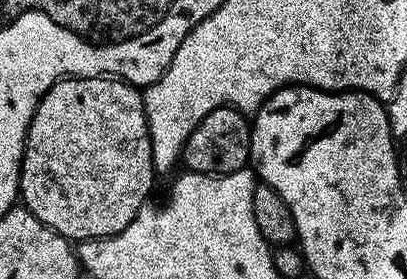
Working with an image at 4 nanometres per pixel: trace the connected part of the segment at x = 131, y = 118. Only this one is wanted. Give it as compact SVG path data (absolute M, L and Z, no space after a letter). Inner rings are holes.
M66 76L43 95L25 137L19 191L25 209L43 224L70 240L115 236L150 201L153 178L149 121L145 115L145 99L138 87L108 76Z

